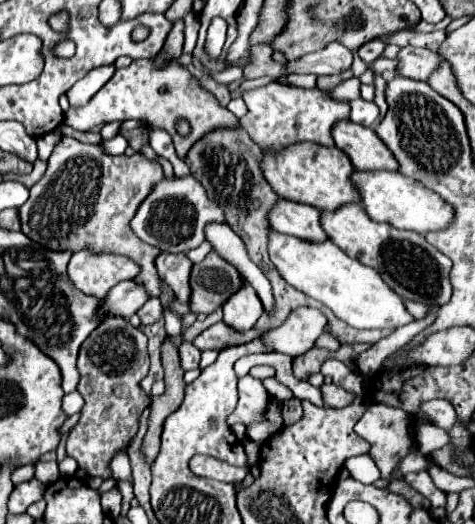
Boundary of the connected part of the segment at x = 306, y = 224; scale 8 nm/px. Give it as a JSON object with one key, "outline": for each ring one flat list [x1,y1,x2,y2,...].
{"outline":[[279,200,271,212,271,226,281,234,291,234,307,242,325,242,329,236,321,226,319,210,313,206]]}

